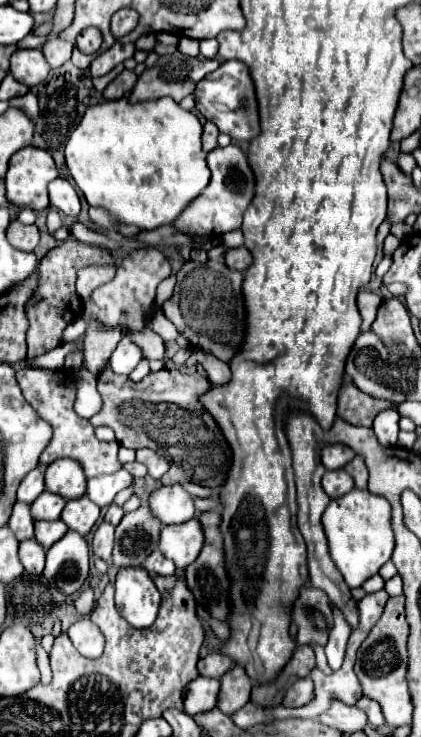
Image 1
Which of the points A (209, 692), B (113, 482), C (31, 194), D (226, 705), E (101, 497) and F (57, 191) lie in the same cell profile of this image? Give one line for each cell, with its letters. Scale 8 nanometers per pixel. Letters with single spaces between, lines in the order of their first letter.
A
B E
C
D
F

